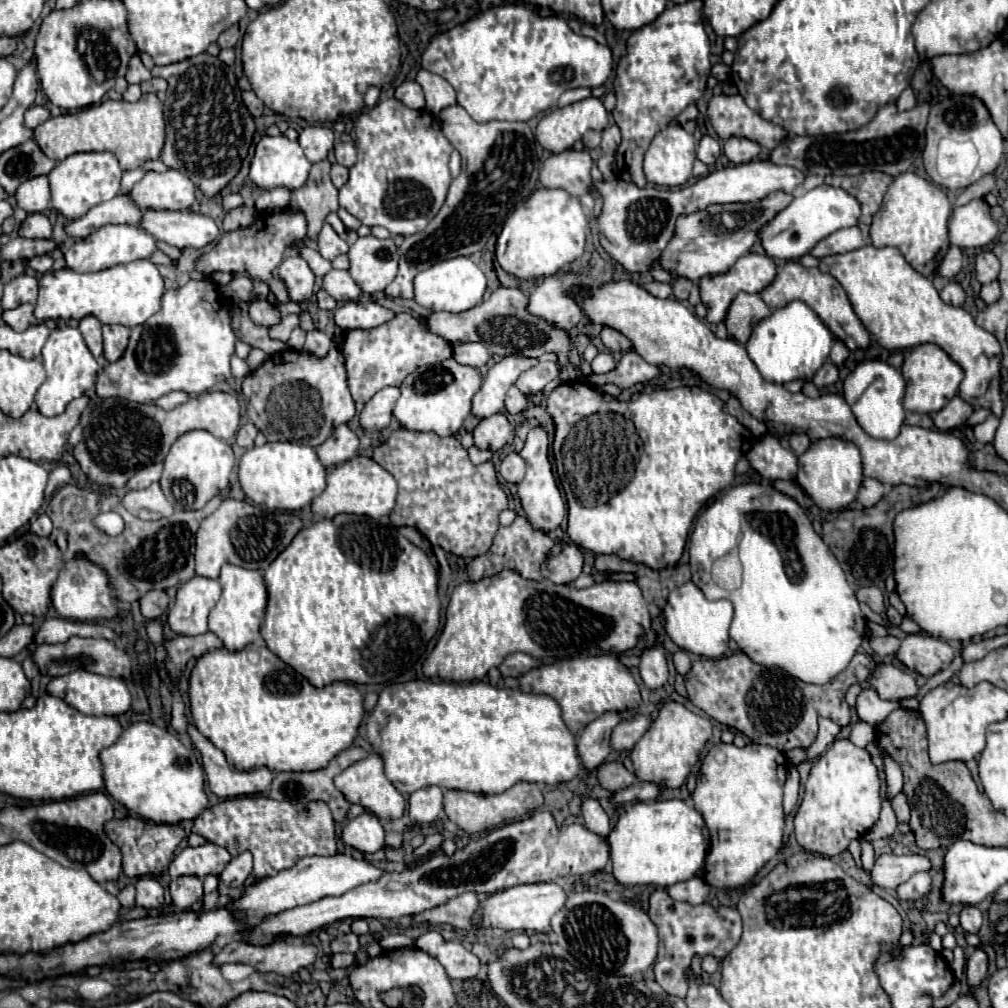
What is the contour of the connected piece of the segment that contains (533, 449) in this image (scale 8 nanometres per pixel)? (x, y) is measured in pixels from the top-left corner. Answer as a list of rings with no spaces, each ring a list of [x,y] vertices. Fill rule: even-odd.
[[[537,426],[535,430],[529,432],[527,440],[525,440],[525,446],[521,450],[521,458],[525,460],[527,464],[527,474],[525,478],[519,482],[517,486],[517,498],[525,510],[525,516],[527,516],[527,522],[535,528],[535,530],[541,530],[541,532],[549,532],[549,530],[555,530],[565,514],[567,514],[567,506],[561,498],[561,492],[557,488],[557,482],[553,478],[553,472],[551,472],[551,464],[549,464],[549,440],[547,440],[547,432]]]

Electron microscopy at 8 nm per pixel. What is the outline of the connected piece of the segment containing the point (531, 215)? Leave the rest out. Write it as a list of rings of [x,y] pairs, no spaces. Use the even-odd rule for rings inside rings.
[[[535,190],[513,214],[507,216],[497,238],[495,258],[501,268],[519,280],[553,276],[563,266],[577,260],[585,250],[587,218],[579,198],[565,190]]]

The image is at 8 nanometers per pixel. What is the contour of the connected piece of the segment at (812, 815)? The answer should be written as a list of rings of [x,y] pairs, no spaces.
[[[837,738],[813,764],[805,794],[795,814],[795,838],[813,854],[837,856],[847,850],[849,840],[861,838],[879,818],[881,776],[867,748],[855,746],[849,738]]]

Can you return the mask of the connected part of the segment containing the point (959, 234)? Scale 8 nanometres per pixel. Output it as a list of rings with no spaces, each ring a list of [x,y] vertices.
[[[971,200],[953,210],[949,218],[949,240],[959,248],[985,248],[999,236],[999,226],[989,214],[985,200]]]

